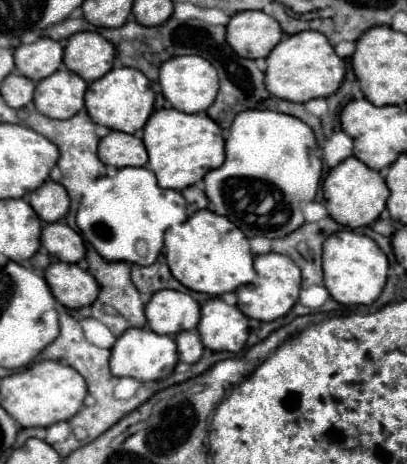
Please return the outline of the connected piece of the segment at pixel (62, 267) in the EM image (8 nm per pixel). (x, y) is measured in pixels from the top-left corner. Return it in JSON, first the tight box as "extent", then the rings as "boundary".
{"extent":[45,261,99,309],"boundary":[[[55,261],[45,269],[45,281],[51,287],[53,297],[67,309],[89,307],[99,295],[97,281],[79,265]]]}

